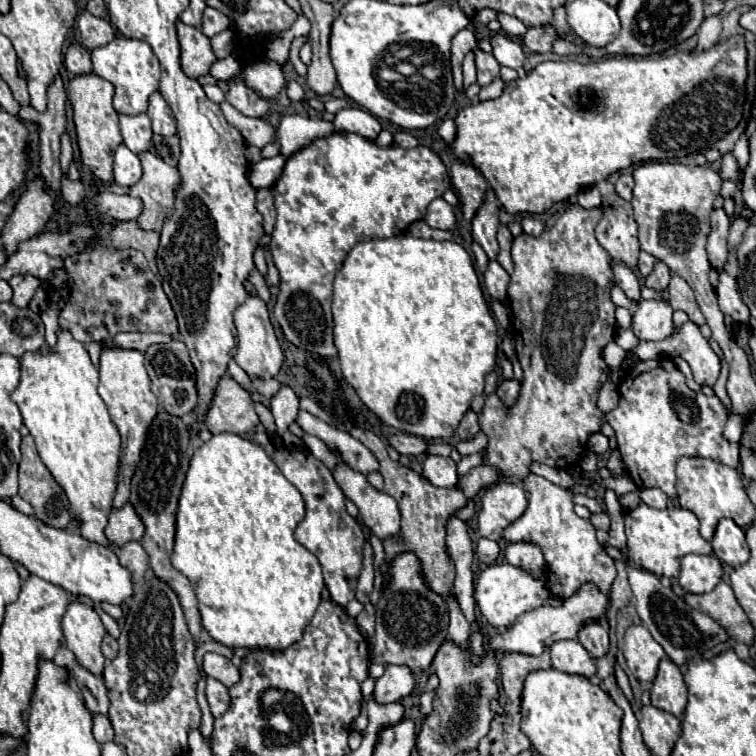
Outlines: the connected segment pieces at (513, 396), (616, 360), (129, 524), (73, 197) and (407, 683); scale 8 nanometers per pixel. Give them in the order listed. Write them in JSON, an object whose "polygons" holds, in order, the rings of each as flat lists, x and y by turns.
{"polygons":[[[503,380,503,382,499,384,497,396,501,398,501,402,505,404,507,410,515,404,515,400,517,400,517,396,519,396,519,388,521,388,521,386,519,386,517,380]],[[605,346,603,358,605,358,605,362,609,364,611,370,619,370,619,368,621,368,619,364,621,364,623,358,625,358,625,350,619,348,619,346]],[[131,504,127,508,121,508,119,512,109,514,109,524,105,528,105,536,113,546,123,546,131,540,141,540,145,528,139,516,135,516,135,510]],[[63,176,63,198,65,202,69,202,71,206,81,206,83,204,83,198,85,198,85,188,83,188,83,182,71,182]],[[387,664,385,674,375,682,375,696,379,696,379,700,401,700,411,694,413,686,415,678,409,666]]]}

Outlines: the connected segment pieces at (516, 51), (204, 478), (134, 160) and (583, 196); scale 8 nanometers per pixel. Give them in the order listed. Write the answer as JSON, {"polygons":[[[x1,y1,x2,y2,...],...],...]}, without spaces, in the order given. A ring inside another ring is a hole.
{"polygons":[[[495,34,495,36,491,36,491,46,493,46,493,56,497,58,497,62,501,66,507,66,513,70,519,70,523,66,525,54,517,40,513,40,505,34]],[[215,434,209,442,201,444,195,450,181,496,179,496,177,522,175,522,175,528,177,528,175,550,171,554,171,564,175,570,179,570,183,576,189,578,191,588,195,590,197,600,199,600,203,628,211,634,213,640,217,640,219,644,229,646,229,648,273,648,273,650,277,650,277,648,287,648,287,646,295,644,303,636,305,628,309,626,309,622,321,602,321,590,325,586,319,560,293,538,293,528,297,528,297,524,303,520,303,516,305,516,305,504,303,504,299,490,281,474,281,470,275,466,275,462,265,454,265,450,259,444,255,444,247,438,241,438,237,434]],[[119,144,117,150,113,152,113,176,115,184,121,186,131,186,139,180,141,176,141,162,137,154,133,154,125,144]],[[591,186,591,188,585,188,585,190,579,192,577,202,583,208,597,208,601,204,601,194,599,194,599,190,595,186]]]}

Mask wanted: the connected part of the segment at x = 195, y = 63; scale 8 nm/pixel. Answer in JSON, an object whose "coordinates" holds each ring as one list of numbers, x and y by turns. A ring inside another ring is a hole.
{"coordinates":[[177,22,177,34,181,44,181,68,189,78,199,78,209,72,215,62,215,54,211,50,209,38,197,30,195,26]]}

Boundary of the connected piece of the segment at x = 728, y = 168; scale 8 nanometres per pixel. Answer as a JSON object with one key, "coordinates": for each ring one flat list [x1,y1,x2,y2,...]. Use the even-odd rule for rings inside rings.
{"coordinates":[[731,152,721,160,721,172,719,174,723,180,735,180,737,178,737,164,735,164,735,158]]}

